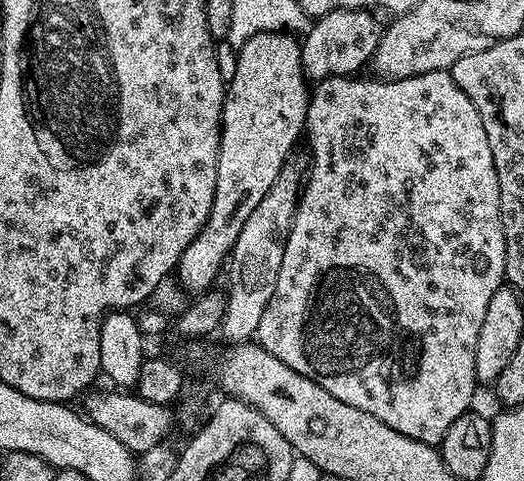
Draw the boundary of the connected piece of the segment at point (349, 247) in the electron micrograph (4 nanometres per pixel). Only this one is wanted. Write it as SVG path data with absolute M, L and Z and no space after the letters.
M447 70L428 71L424 75L405 77L395 81L362 76L326 77L313 86L304 130L304 141L310 144L310 165L308 161L308 172L304 177L298 206L294 212L292 227L288 231L288 239L284 247L284 261L280 263L280 277L276 279L276 291L272 295L268 307L264 307L264 316L260 318L256 341L268 351L272 351L272 355L276 355L276 359L280 359L280 363L288 363L288 367L292 367L292 371L300 371L300 375L312 379L312 383L320 383L320 387L324 387L324 391L328 391L328 395L336 395L336 399L340 399L340 403L348 403L352 407L360 407L360 411L368 411L368 415L376 415L376 419L380 419L380 423L388 423L388 427L400 431L400 435L408 435L408 439L416 439L425 445L438 447L441 446L444 435L448 433L448 427L452 427L452 423L456 423L456 419L460 419L460 415L464 415L473 406L470 404L474 401L474 385L479 384L476 375L476 342L480 340L480 327L484 324L485 313L488 312L488 303L492 300L492 295L496 295L496 291L503 288L506 279L506 248L504 247L504 231L502 230L502 216L498 202L500 183L496 179L496 167L492 163L492 147L488 147L488 135L484 132L484 122L480 120L480 111L476 111L472 99L468 99L468 95L464 95L464 91L460 91L460 87L454 82L454 76Z

